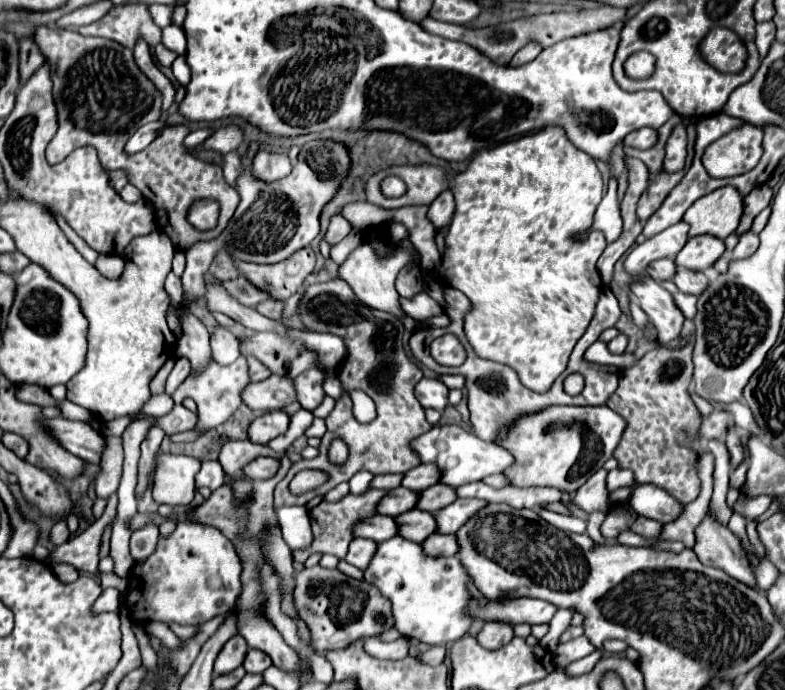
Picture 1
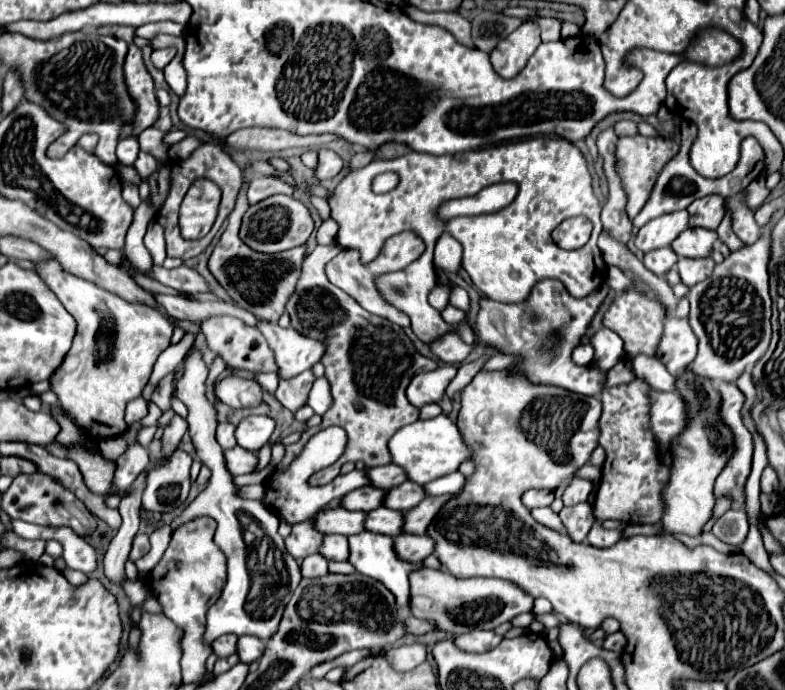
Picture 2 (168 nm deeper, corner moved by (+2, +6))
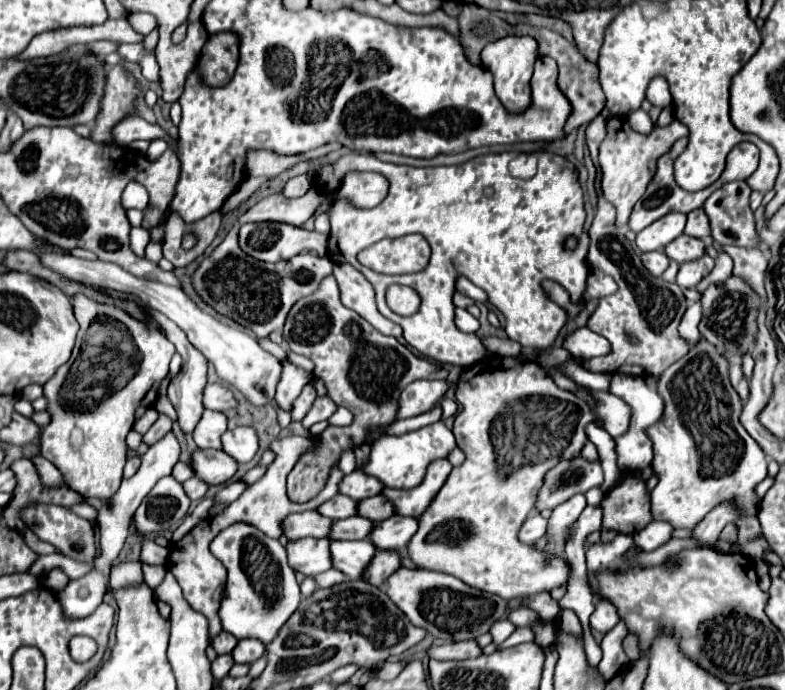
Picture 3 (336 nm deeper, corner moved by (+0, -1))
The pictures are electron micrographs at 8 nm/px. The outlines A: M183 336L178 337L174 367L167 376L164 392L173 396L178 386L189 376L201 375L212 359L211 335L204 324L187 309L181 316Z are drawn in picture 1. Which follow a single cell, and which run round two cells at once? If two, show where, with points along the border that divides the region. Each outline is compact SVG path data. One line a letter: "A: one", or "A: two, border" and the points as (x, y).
A: two, border (176, 356), (182, 355), (189, 363), (189, 374)

